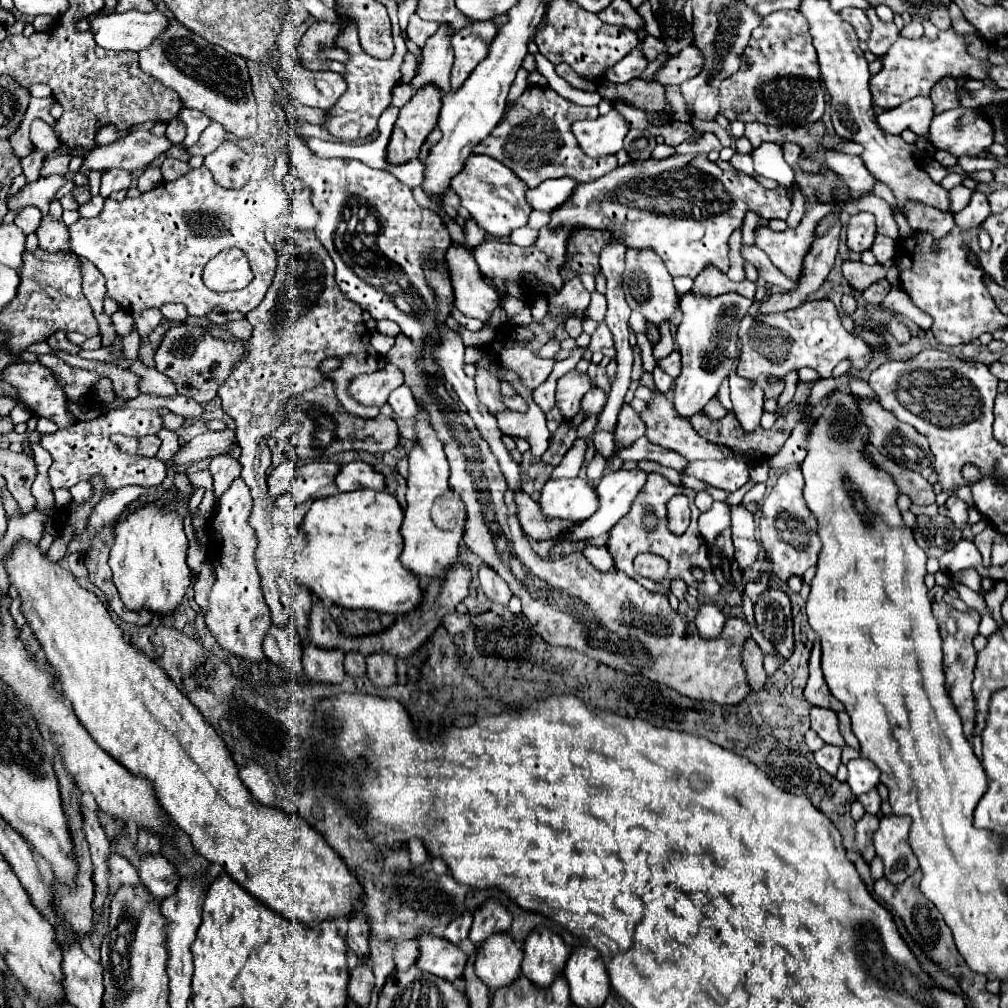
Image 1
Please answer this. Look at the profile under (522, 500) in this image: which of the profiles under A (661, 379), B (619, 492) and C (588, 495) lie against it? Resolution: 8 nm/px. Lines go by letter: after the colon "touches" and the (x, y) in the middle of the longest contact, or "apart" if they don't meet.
A: apart
B: touches (566, 533)
C: touches (551, 516)

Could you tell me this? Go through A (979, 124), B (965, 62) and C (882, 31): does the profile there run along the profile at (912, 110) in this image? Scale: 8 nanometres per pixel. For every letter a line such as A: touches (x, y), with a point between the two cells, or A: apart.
A: touches (929, 126)
B: touches (908, 100)
C: apart

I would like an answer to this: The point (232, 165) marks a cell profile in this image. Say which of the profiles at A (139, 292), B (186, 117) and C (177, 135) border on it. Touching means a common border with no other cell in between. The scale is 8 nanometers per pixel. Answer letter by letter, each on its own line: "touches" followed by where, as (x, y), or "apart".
A: touches (223, 186)
B: apart
C: apart

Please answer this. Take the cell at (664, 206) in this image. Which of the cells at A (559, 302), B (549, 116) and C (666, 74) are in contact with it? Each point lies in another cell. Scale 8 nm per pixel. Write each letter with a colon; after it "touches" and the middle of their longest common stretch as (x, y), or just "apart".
A: touches (558, 293)
B: touches (599, 176)
C: apart

